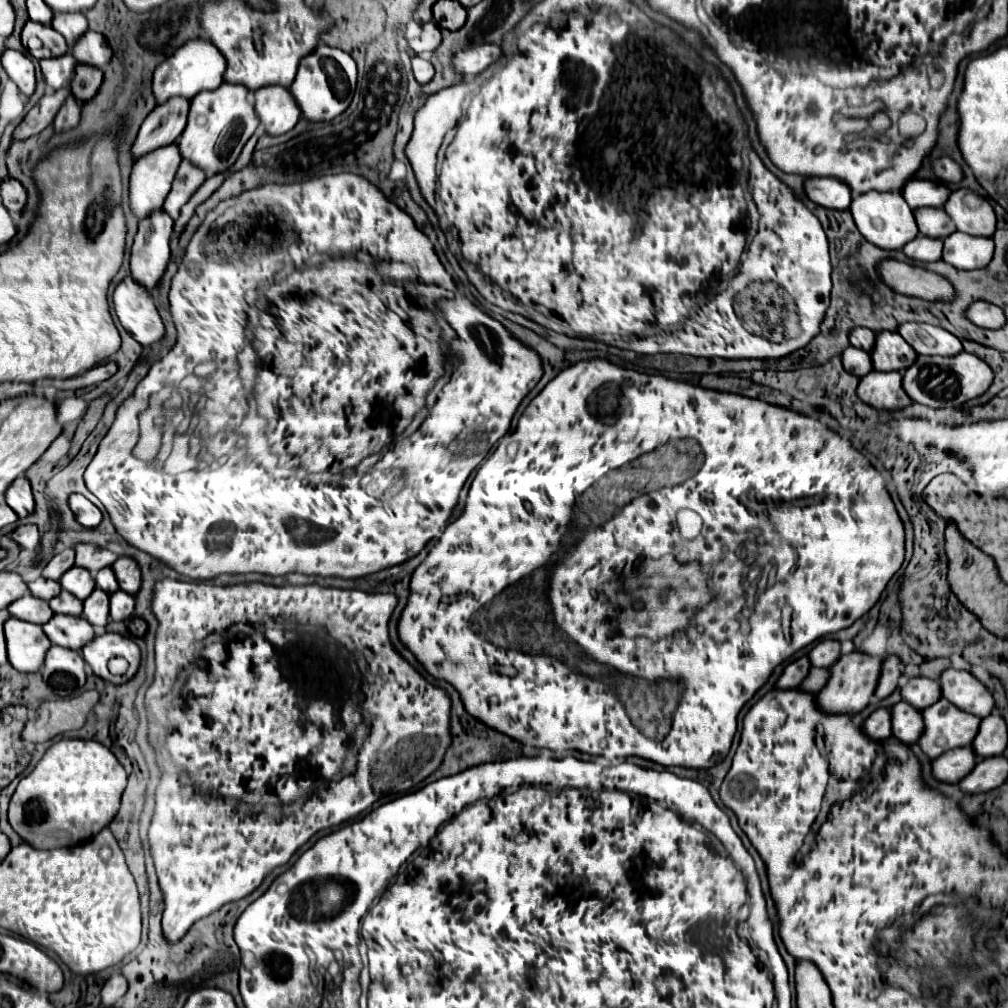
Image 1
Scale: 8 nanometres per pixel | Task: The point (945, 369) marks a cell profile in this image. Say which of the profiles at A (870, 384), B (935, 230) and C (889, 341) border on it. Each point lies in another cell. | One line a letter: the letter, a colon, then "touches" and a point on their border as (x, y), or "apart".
A: touches (903, 388)
B: apart
C: touches (911, 364)

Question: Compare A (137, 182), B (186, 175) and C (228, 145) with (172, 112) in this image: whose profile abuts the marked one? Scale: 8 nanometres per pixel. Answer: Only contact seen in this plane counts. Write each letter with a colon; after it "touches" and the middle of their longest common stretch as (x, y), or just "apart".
A: touches (154, 149)
B: apart
C: touches (186, 121)

